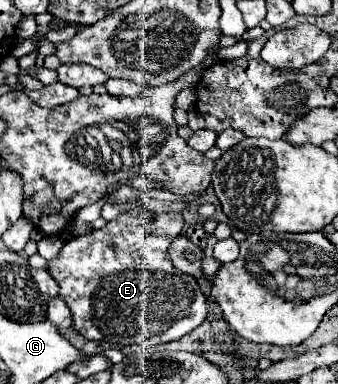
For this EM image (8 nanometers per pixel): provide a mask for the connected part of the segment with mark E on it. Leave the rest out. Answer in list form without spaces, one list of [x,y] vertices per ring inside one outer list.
[[[133,200],[133,208],[127,214],[121,214],[117,220],[111,220],[105,228],[95,230],[89,236],[79,236],[69,240],[63,246],[59,258],[49,262],[47,272],[59,284],[59,296],[71,308],[75,330],[87,338],[107,344],[137,344],[143,348],[159,346],[171,340],[179,340],[181,336],[195,330],[209,314],[207,298],[203,296],[197,280],[191,274],[177,270],[167,258],[167,250],[171,242],[183,230],[181,214],[157,214],[157,220],[151,222],[145,218],[145,206]]]

